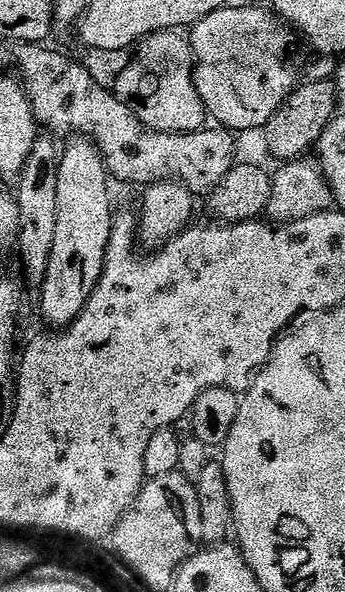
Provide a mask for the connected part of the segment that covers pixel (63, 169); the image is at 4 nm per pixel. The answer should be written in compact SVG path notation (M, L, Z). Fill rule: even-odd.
M75 136L69 142L70 146L63 148L58 162L58 178L56 179L56 239L52 243L52 255L48 259L48 271L42 280L42 317L50 327L65 327L73 323L84 311L84 303L92 295L96 283L104 267L104 255L112 235L116 209L110 206L110 185L106 172L105 161L100 149L94 141L85 136Z

